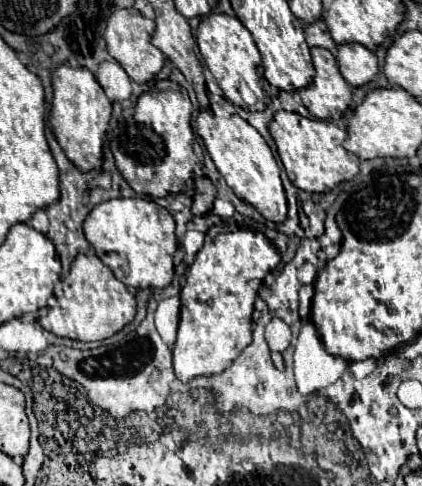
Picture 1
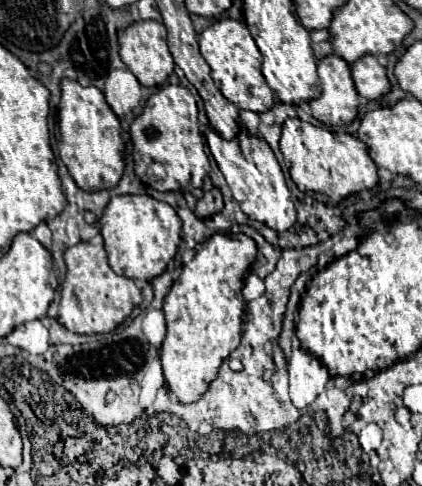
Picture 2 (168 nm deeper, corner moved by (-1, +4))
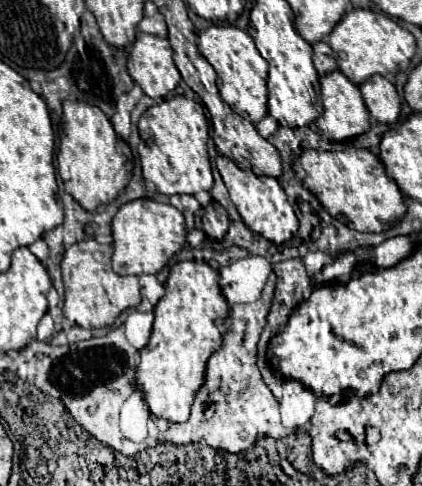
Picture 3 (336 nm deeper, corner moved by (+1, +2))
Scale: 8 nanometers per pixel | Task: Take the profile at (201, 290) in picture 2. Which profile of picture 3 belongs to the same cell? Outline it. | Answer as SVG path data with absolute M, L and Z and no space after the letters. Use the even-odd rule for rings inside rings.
M179 262L171 268L171 274L165 282L165 296L157 302L153 320L153 332L147 346L139 352L139 364L135 366L135 390L143 396L147 410L155 418L165 418L169 422L185 422L189 418L189 410L193 404L195 392L203 384L205 364L209 356L221 348L221 336L225 330L225 318L229 314L229 306L217 288L217 270L207 262Z

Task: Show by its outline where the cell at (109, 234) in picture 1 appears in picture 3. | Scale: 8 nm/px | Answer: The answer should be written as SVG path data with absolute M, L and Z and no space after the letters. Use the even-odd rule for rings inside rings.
M149 198L127 202L113 218L113 256L111 264L117 274L157 274L173 254L187 246L185 216L171 204L159 204Z

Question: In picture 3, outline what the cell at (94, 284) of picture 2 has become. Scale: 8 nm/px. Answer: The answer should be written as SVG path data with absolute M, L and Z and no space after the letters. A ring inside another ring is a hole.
M93 238L75 242L65 250L61 260L61 274L65 284L63 314L71 324L77 324L83 328L111 326L123 310L139 306L141 302L139 278L115 274L111 268L111 254L113 254L111 244L99 244Z

